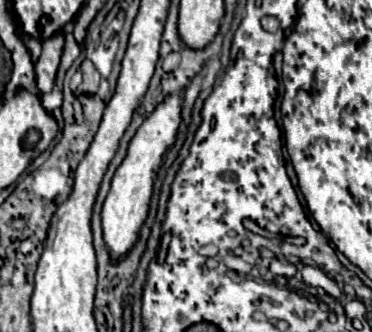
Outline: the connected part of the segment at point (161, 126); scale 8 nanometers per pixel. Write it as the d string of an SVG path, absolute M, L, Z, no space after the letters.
M172 96L166 98L140 126L136 132L136 138L132 138L128 146L128 154L120 168L116 170L112 178L112 188L104 200L102 208L102 226L104 226L104 240L110 250L112 260L120 260L134 244L138 238L138 232L148 216L150 208L150 198L152 198L152 186L156 178L156 170L162 164L162 154L174 144L176 140L176 130L180 124L180 108L182 108L182 98Z

